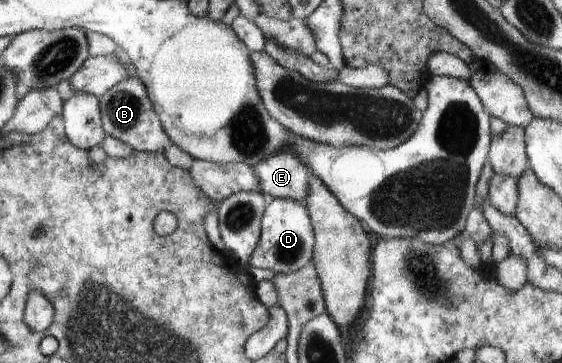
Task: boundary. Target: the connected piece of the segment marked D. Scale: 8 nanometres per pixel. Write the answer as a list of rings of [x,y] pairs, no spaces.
[[[274,198],[266,201],[261,219],[261,236],[254,250],[249,266],[260,270],[272,270],[276,274],[290,274],[304,268],[313,258],[314,232],[307,208],[300,202],[288,198]]]

